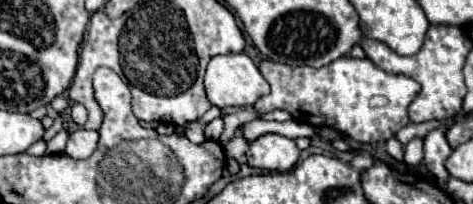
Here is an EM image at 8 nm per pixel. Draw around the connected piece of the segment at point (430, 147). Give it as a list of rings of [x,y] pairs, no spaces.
[[[444,122],[436,130],[428,132],[424,138],[424,166],[436,176],[440,188],[446,188],[446,180],[450,176],[444,168],[446,158],[452,154],[452,148],[446,140],[446,130],[448,130],[448,124]]]

